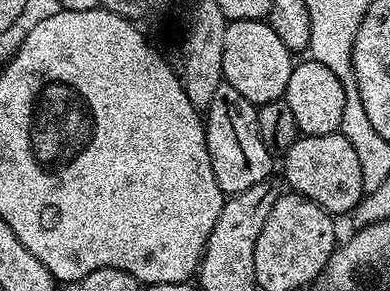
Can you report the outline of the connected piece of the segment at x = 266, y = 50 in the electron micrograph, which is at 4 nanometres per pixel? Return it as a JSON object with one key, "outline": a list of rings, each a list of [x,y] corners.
{"outline":[[[234,19],[226,29],[224,48],[222,48],[222,73],[228,83],[246,101],[269,103],[283,99],[286,85],[290,85],[290,73],[294,66],[294,52],[282,45],[278,33],[262,19]]]}

